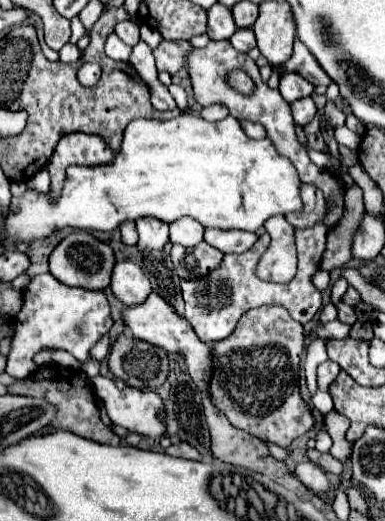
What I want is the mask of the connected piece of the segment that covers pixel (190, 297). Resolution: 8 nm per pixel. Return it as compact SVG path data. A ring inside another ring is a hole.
M317 222L311 228L295 229L297 274L287 284L263 282L255 274L257 262L259 262L261 254L267 250L267 234L259 236L259 240L253 244L253 248L243 254L225 254L219 264L219 270L209 272L205 278L181 280L181 292L183 292L183 300L185 300L185 318L195 328L197 336L209 344L219 342L219 340L227 338L229 334L233 334L239 318L247 310L259 308L265 304L279 304L289 310L293 320L297 320L301 324L309 322L321 308L321 292L311 284L311 278L319 270L321 254L325 250L325 238L327 238L327 228L323 226L323 222Z

